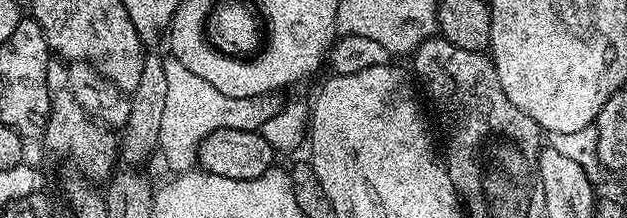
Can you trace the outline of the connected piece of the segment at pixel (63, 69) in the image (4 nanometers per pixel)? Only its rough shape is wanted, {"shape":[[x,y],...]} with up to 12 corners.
{"shape":[[48,62],[44,143],[79,177],[106,182],[120,160],[115,129],[72,92],[70,64]]}

